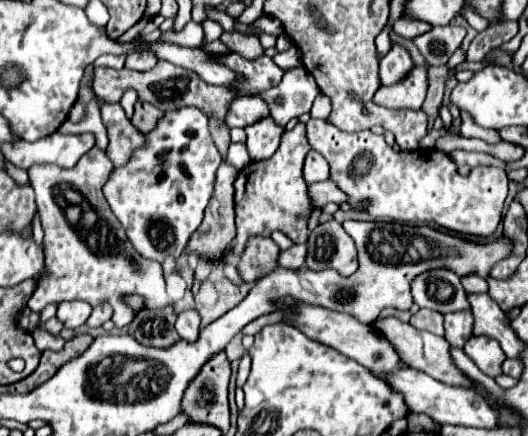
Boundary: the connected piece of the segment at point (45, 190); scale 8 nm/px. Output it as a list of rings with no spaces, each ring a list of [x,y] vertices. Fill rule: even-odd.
[[[95,145],[71,170],[65,170],[59,166],[37,166],[27,172],[31,186],[35,190],[37,214],[45,230],[43,242],[45,242],[45,268],[47,268],[47,276],[41,280],[39,288],[33,292],[33,296],[27,302],[29,308],[33,308],[33,312],[41,312],[45,304],[49,302],[59,304],[63,300],[85,300],[89,304],[107,302],[113,308],[111,320],[115,322],[117,328],[123,328],[123,326],[129,326],[133,318],[137,316],[137,310],[133,310],[127,304],[125,300],[127,296],[143,298],[143,306],[147,310],[161,310],[173,304],[169,296],[165,294],[161,264],[155,260],[143,258],[133,248],[133,244],[127,240],[125,228],[113,216],[101,192],[111,170],[113,170],[113,162]],[[61,186],[69,186],[81,192],[89,200],[89,204],[95,208],[99,216],[99,224],[91,224],[83,228],[69,224],[65,218],[65,210],[57,198]]]

